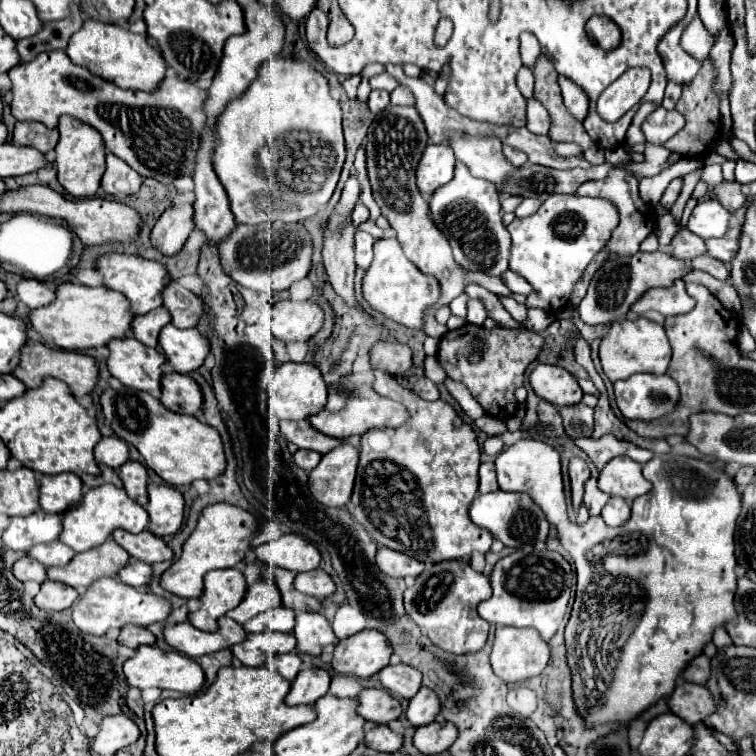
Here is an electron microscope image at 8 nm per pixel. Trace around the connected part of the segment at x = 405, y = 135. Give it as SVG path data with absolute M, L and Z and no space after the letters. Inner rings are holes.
M389 106L389 108L385 108L385 112L377 114L373 124L369 126L365 150L367 150L367 172L369 172L369 182L373 186L373 198L379 204L383 216L389 220L391 228L397 232L397 240L401 242L405 256L413 264L417 264L417 268L421 272L433 276L439 282L441 298L435 306L431 306L427 310L425 324L423 324L423 332L427 336L439 338L439 336L443 336L443 326L437 326L435 312L441 306L447 306L453 298L457 298L468 284L479 284L498 296L510 297L512 292L500 278L481 274L481 272L463 270L453 260L449 242L435 228L435 224L429 216L429 206L423 200L423 196L419 194L417 184L415 184L415 168L419 164L421 152L425 150L425 144L427 144L427 132L417 116L417 110Z

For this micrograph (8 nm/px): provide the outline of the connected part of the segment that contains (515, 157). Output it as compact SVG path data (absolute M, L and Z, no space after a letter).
M503 146L503 156L507 158L509 164L513 166L523 166L527 162L527 156L521 152L521 150L515 150L511 146Z

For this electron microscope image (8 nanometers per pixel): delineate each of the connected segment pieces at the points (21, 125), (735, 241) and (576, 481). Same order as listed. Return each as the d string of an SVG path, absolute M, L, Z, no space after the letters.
M17 122L13 130L13 144L37 148L41 154L47 154L55 148L59 140L59 130L49 130L37 122Z
M731 228L727 232L727 236L723 238L713 238L713 240L705 240L709 254L717 260L723 260L725 264L729 264L739 250L739 236L741 236L741 228Z
M571 458L571 462L569 462L569 478L571 478L573 506L575 506L575 510L579 510L581 504L583 504L583 486L589 480L589 468L587 468L585 460Z

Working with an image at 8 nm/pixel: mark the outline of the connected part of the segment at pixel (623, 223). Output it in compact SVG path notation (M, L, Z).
M619 176L619 178L605 178L605 180L591 180L591 182L585 182L581 184L581 188L577 190L579 196L591 196L591 198L603 198L603 200L609 200L611 204L617 206L619 210L619 226L613 230L611 234L611 240L607 242L607 246L611 248L611 252L617 252L617 254L625 254L625 256L633 256L639 252L639 244L655 230L655 210L645 204L641 198L639 198L639 192L637 192L637 178L635 176Z

